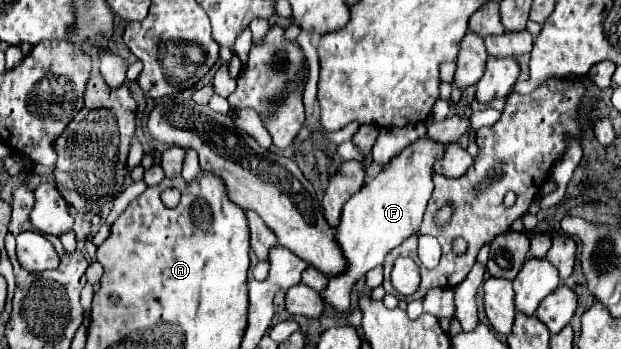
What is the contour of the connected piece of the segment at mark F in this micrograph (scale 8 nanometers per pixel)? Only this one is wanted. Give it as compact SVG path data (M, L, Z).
M418 138L416 142L406 146L396 158L392 158L374 180L370 180L358 194L354 194L344 204L342 222L340 226L336 226L336 238L342 246L342 252L346 254L346 260L350 262L350 268L346 268L346 274L330 278L328 288L320 294L334 312L346 312L350 306L350 292L354 282L374 266L380 266L394 246L418 232L426 204L434 190L432 168L434 162L444 156L444 150L446 144L442 142L436 142L432 138Z

